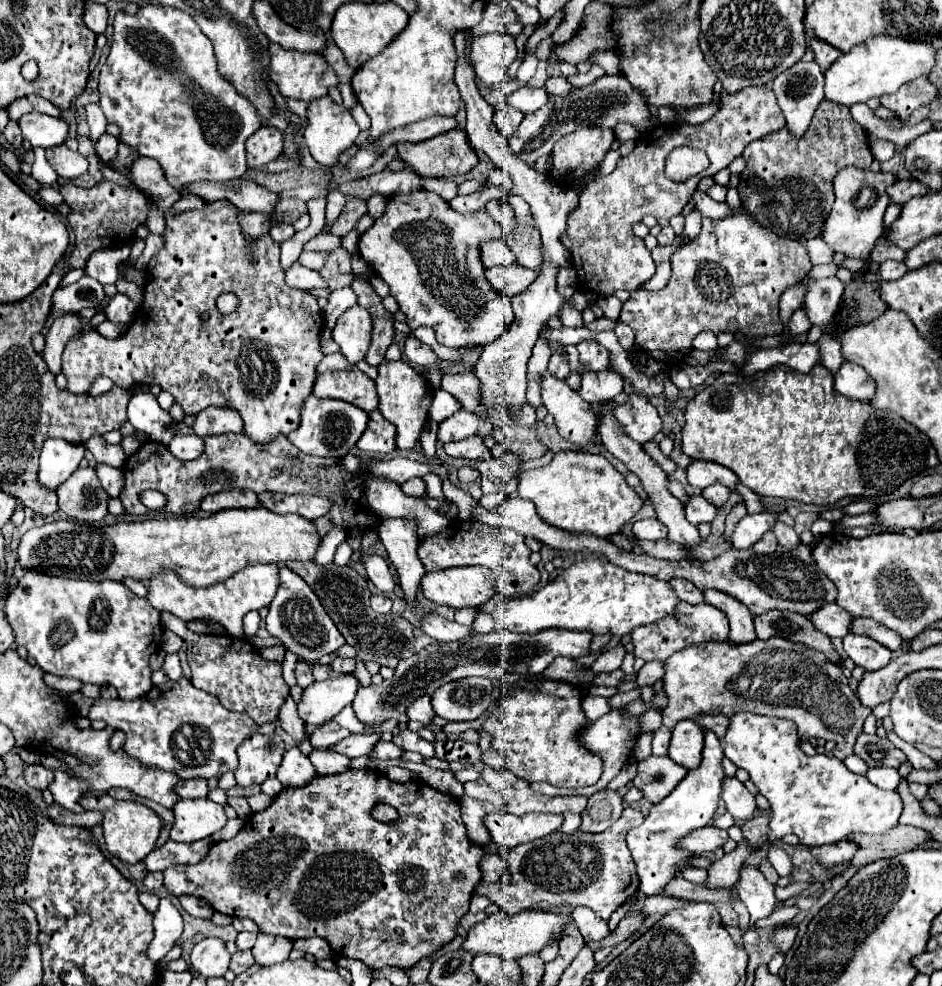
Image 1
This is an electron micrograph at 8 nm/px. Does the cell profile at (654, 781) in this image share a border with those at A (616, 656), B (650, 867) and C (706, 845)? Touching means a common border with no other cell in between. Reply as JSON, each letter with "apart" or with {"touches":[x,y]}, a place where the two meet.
{"A":"apart","B":{"touches":[671,791]},"C":"apart"}

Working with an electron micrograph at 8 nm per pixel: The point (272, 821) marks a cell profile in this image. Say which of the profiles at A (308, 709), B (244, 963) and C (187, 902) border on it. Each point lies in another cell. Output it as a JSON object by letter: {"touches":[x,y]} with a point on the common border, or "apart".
{"A":"apart","B":"apart","C":{"touches":[199,897]}}

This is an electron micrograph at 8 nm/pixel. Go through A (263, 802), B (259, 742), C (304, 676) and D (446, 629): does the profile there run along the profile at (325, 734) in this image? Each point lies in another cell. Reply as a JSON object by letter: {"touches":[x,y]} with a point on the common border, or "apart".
{"A":"apart","B":"apart","C":"apart","D":"apart"}

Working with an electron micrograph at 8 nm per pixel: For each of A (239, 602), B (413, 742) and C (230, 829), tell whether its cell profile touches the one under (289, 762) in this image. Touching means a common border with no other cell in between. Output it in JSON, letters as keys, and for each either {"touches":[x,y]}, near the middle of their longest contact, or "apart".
{"A":"apart","B":"apart","C":"apart"}

